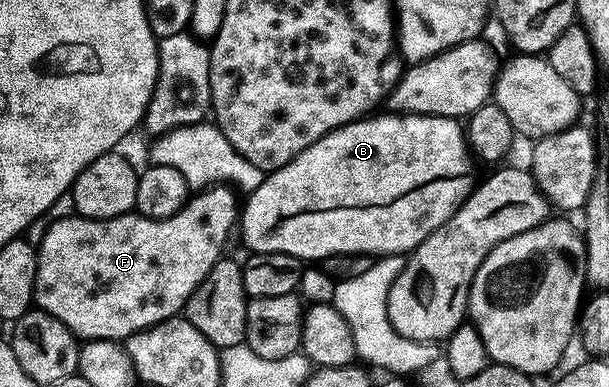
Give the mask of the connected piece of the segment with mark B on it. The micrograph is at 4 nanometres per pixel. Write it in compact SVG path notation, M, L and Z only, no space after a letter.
M396 111L386 112L386 117L366 115L359 121L352 121L350 125L339 127L331 131L323 139L311 143L298 157L291 159L291 163L282 169L268 174L262 180L261 186L253 193L248 194L245 210L239 213L239 233L245 236L246 250L249 253L286 253L301 258L305 263L317 263L320 257L337 257L340 253L366 253L369 259L391 257L394 255L408 255L417 248L427 235L431 235L463 204L469 194L478 184L479 177L473 174L474 154L467 140L466 130L462 122L455 117L433 117L430 113L403 113Z

